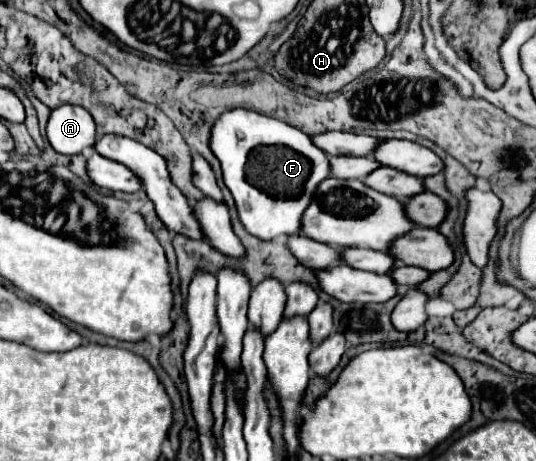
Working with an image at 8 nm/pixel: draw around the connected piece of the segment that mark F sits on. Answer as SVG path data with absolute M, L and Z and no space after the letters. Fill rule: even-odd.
M233 108L215 120L209 146L221 164L225 186L235 198L247 232L261 240L299 232L301 214L309 206L313 190L329 176L327 154L317 150L307 134L255 110Z

